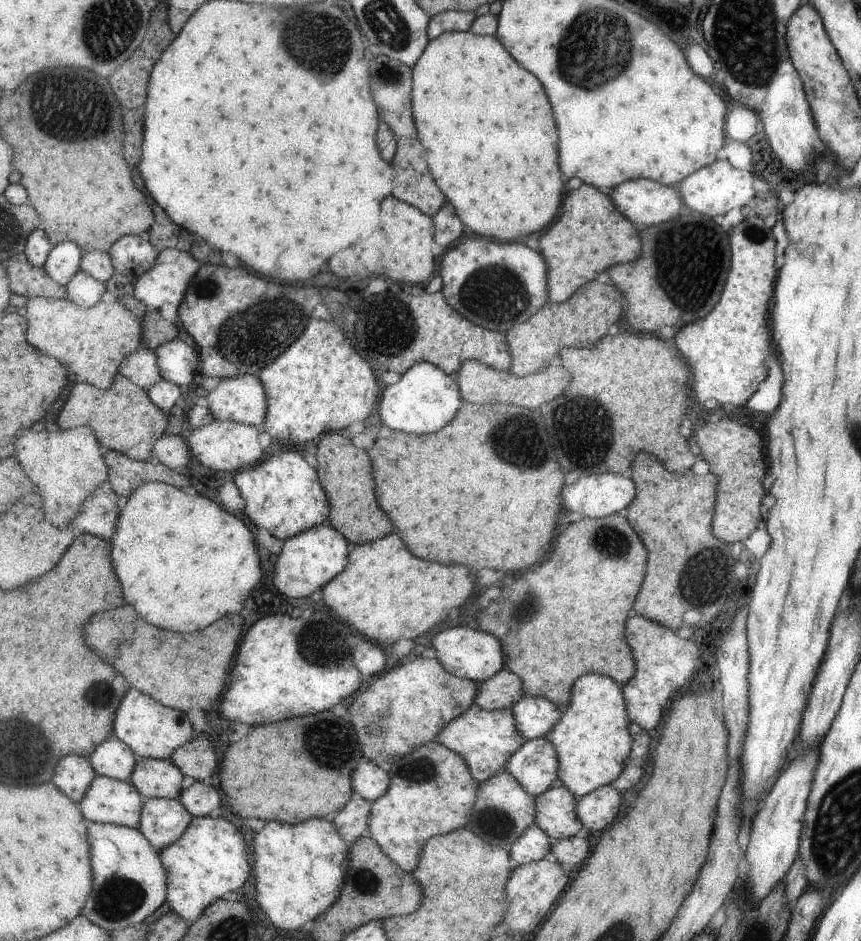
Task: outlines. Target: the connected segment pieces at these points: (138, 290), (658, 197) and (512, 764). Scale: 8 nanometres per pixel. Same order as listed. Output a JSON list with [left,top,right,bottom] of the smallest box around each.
[[133,249,202,309],[608,179,683,224],[504,736,559,798]]

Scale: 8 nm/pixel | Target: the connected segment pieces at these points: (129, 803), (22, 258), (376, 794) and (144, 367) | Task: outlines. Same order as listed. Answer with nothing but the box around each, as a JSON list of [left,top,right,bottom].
[[81,774,146,829],[5,253,68,300],[353,760,389,802],[120,349,162,390]]

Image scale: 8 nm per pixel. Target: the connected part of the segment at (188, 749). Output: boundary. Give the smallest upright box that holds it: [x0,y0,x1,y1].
[171,736,219,781]

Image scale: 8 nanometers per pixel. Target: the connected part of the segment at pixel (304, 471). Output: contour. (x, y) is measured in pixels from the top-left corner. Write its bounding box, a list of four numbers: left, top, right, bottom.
[233,451,330,541]

